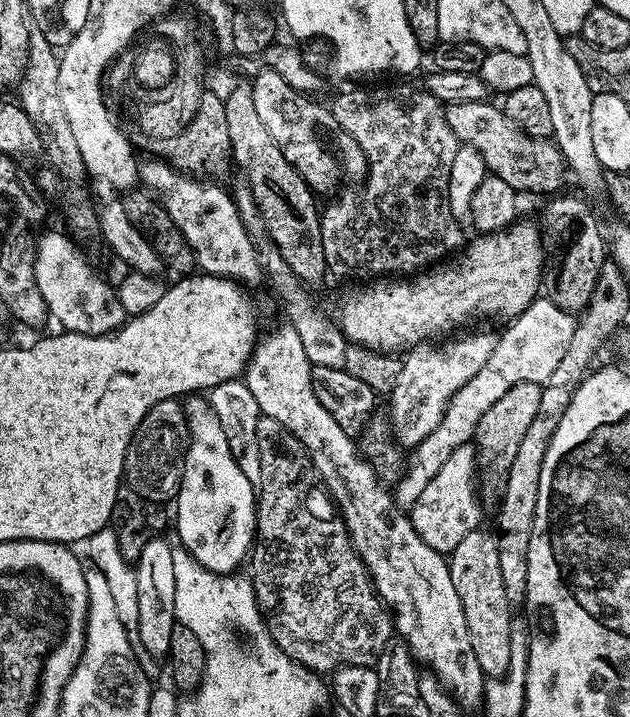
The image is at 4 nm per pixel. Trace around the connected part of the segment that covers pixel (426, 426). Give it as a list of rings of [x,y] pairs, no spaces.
[[[488,332],[459,336],[440,342],[445,344],[418,344],[402,359],[402,374],[398,374],[398,382],[394,382],[394,390],[387,397],[386,415],[392,425],[393,438],[405,450],[415,448],[422,442],[422,438],[426,438],[426,434],[430,434],[430,430],[434,430],[434,426],[438,426],[450,398],[458,394],[458,390],[470,378],[474,378],[478,370],[482,370],[486,358],[490,358],[496,346],[497,337]]]

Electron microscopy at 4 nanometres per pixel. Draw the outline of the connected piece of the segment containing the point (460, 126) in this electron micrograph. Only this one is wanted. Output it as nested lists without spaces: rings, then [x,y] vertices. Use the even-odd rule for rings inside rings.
[[[487,99],[480,101],[449,103],[444,109],[446,122],[454,130],[457,141],[469,148],[476,148],[482,154],[489,173],[506,182],[518,194],[524,192],[561,191],[566,176],[566,165],[560,148],[547,136],[531,136],[510,122],[503,107],[490,104]]]

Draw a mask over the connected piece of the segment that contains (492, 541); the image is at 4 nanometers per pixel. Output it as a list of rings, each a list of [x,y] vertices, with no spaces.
[[[484,531],[466,534],[466,538],[454,546],[447,561],[458,602],[462,602],[462,614],[466,614],[466,630],[470,630],[470,646],[474,646],[474,658],[478,658],[478,666],[482,666],[485,677],[499,678],[507,674],[510,666],[514,606],[506,598],[506,586],[502,586],[498,542],[491,531]]]

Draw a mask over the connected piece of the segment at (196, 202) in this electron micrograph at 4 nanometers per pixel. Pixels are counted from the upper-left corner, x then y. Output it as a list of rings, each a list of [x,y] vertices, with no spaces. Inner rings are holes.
[[[151,158],[140,164],[140,180],[148,183],[149,189],[161,188],[164,191],[162,203],[164,209],[170,214],[170,218],[178,226],[178,230],[186,238],[186,242],[191,246],[196,254],[196,268],[201,273],[210,276],[225,276],[228,280],[245,282],[244,280],[261,279],[262,261],[258,255],[257,245],[253,237],[249,236],[246,226],[242,226],[242,218],[236,209],[236,203],[232,200],[227,191],[219,188],[219,183],[205,182],[200,178],[193,178],[183,172],[177,172],[175,168],[166,160]]]

